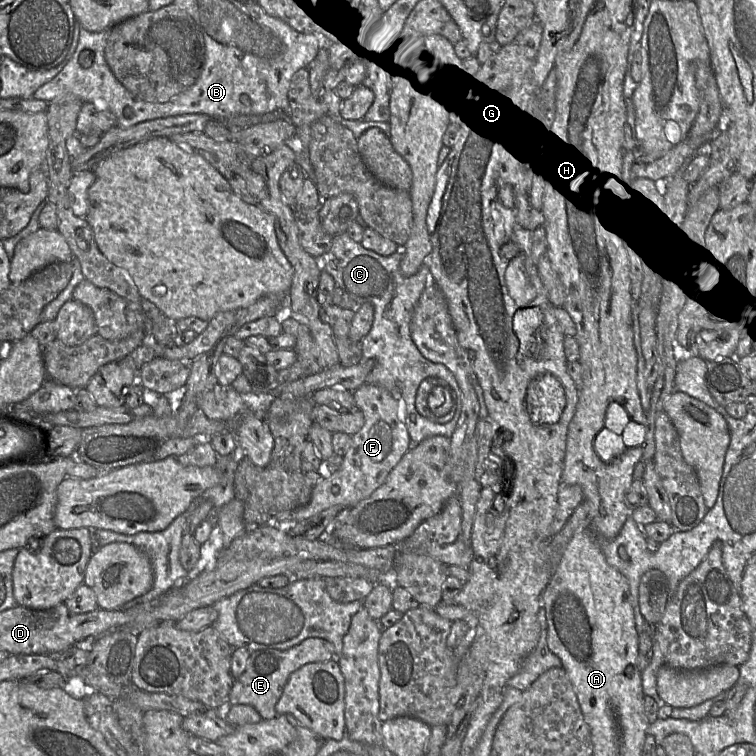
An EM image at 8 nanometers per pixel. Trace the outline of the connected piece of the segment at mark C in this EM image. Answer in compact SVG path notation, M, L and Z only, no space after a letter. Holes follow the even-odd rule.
M343 232L333 236L329 251L315 258L321 270L327 271L334 278L336 286L344 289L357 305L373 305L373 323L361 340L362 358L374 359L376 362L366 377L366 383L400 392L404 401L403 417L413 446L429 437L450 438L453 435L462 410L462 393L454 374L444 364L425 358L412 340L410 322L421 293L431 281L430 270L426 262L414 275L403 276L400 271L402 257L402 250L382 256L366 249L361 242L354 241L347 232ZM428 377L445 380L456 392L456 411L449 422L432 422L416 409L417 389L421 381Z

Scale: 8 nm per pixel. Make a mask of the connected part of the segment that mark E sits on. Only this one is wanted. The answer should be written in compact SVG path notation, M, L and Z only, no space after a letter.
M308 638L287 650L262 649L250 653L244 672L233 680L227 706L250 705L262 720L277 716L275 705L281 697L290 675L300 667L334 659L334 646L321 638Z

